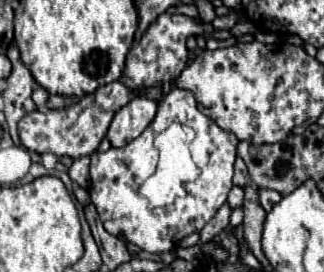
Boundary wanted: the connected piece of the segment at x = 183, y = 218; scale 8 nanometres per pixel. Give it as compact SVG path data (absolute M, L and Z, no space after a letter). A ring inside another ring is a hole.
M174 88L158 102L158 114L150 122L150 126L124 148L110 148L108 152L94 152L90 162L90 200L96 204L100 220L104 228L120 238L122 242L132 242L146 252L172 252L180 240L194 230L200 230L218 208L226 202L226 196L232 188L234 174L234 158L236 158L236 142L232 136L222 130L210 116L202 114L196 106L194 92ZM180 122L184 126L194 128L196 138L188 144L190 156L198 166L200 174L196 180L184 184L186 196L174 198L170 206L150 208L150 200L142 196L142 180L154 172L154 146L152 140L166 124Z

